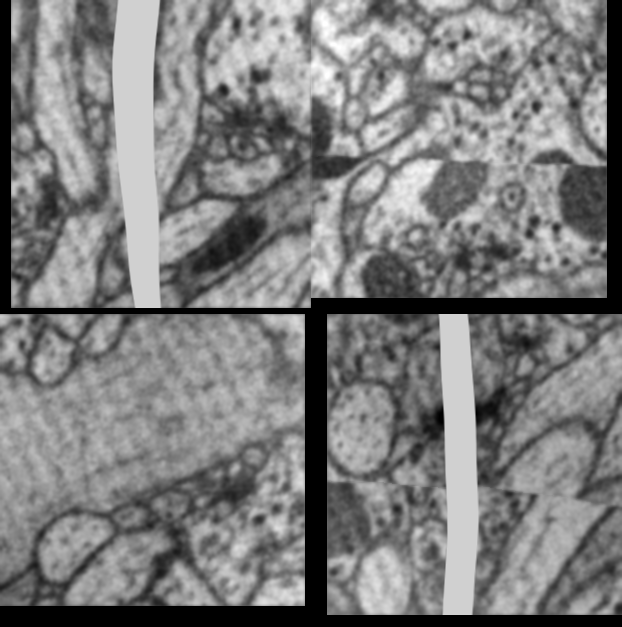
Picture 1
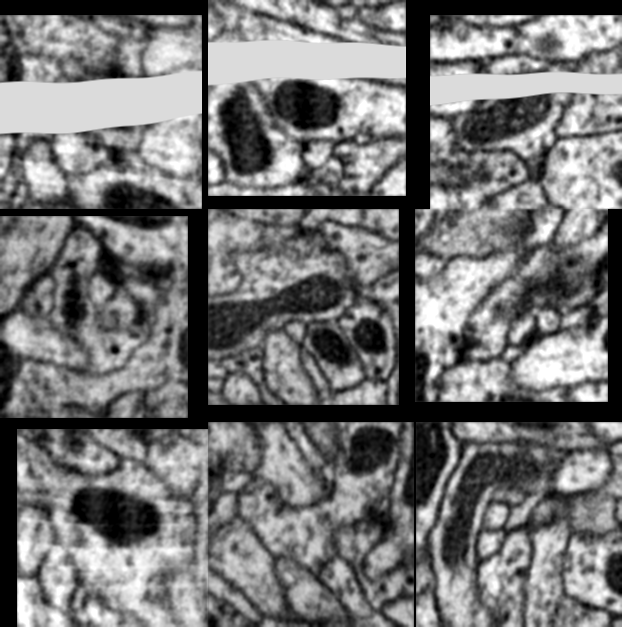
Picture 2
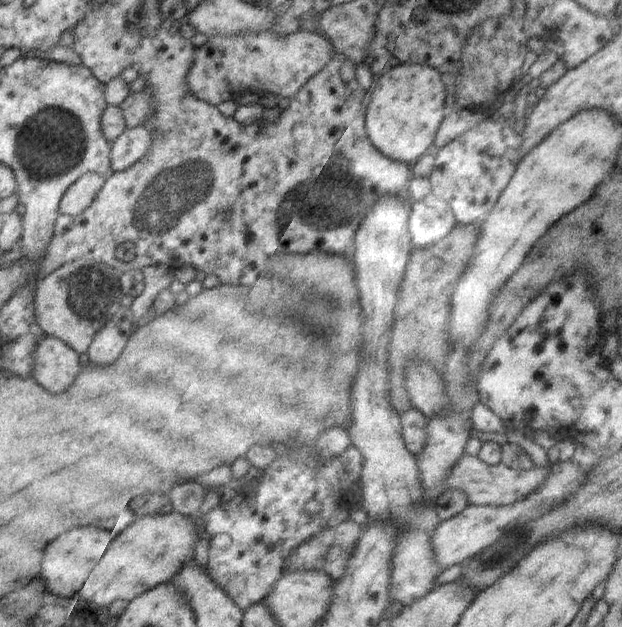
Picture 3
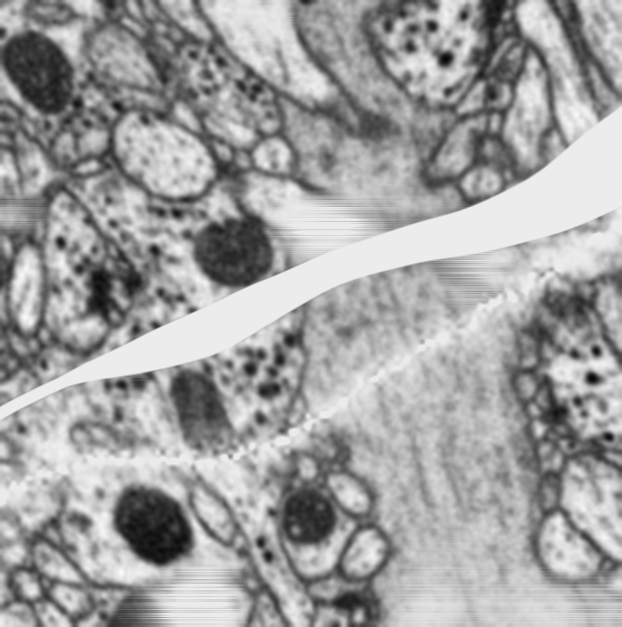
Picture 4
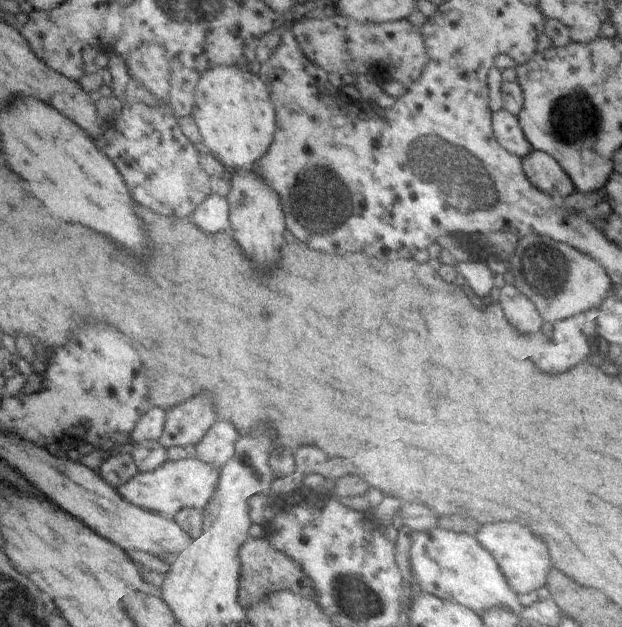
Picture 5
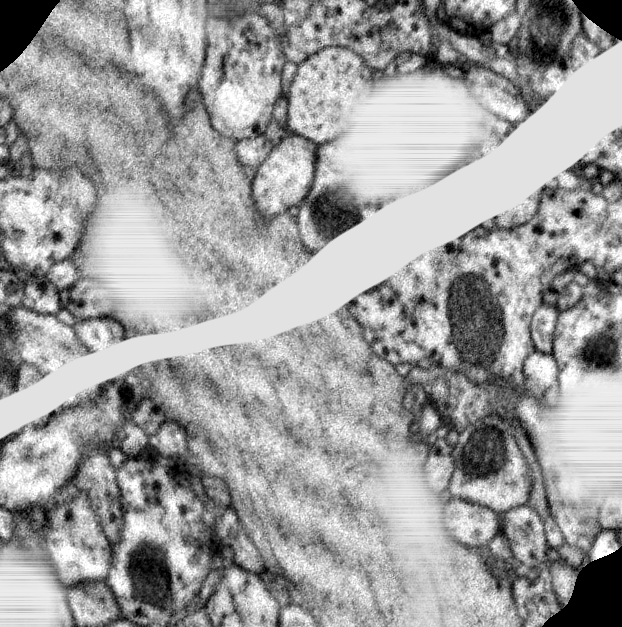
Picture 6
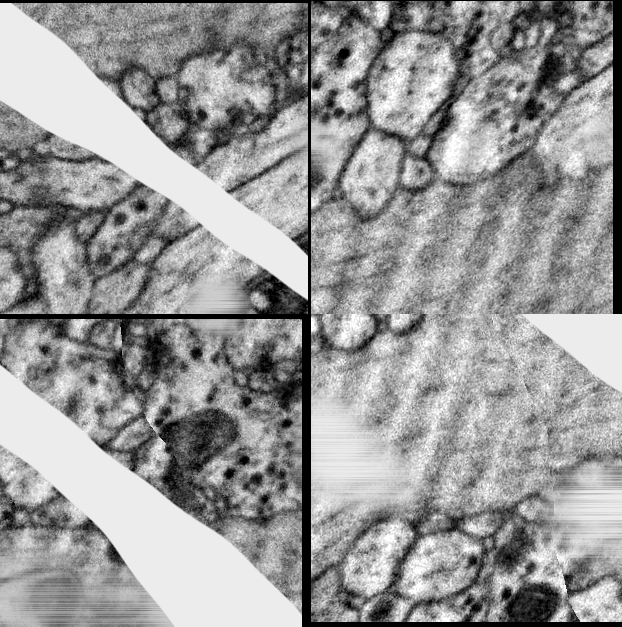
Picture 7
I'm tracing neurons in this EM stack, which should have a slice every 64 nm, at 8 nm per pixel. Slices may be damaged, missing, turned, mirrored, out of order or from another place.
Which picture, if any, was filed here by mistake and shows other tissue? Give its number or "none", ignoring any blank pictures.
2

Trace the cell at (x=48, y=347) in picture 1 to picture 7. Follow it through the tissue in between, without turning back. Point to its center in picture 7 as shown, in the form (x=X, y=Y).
(x=348, y=327)

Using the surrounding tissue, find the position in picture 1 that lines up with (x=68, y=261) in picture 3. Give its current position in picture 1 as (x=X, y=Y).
(x=359, y=253)

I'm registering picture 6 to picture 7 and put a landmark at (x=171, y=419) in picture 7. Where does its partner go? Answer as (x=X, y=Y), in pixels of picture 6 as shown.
(x=504, y=315)

